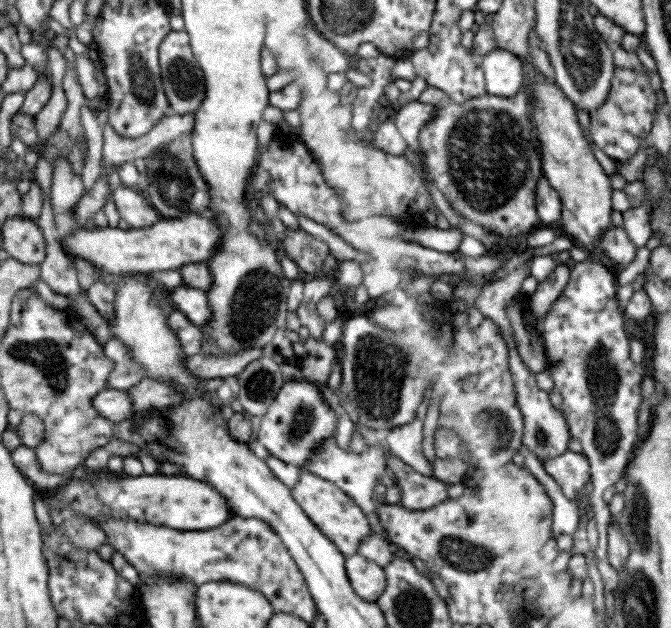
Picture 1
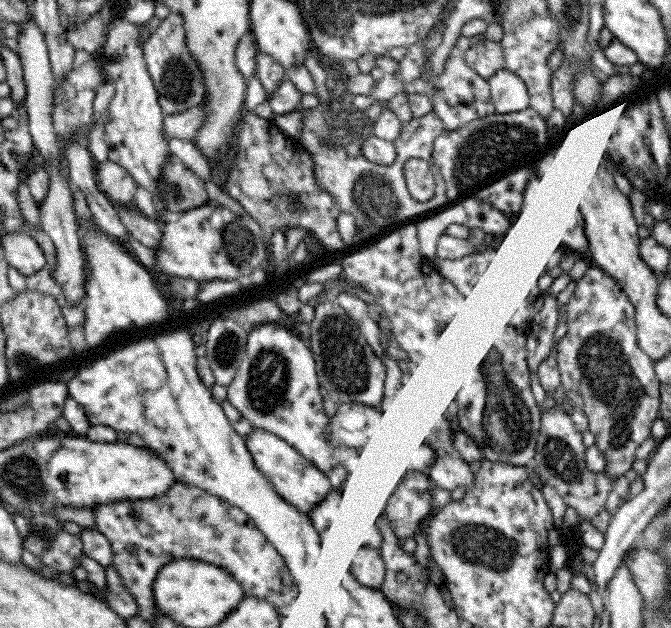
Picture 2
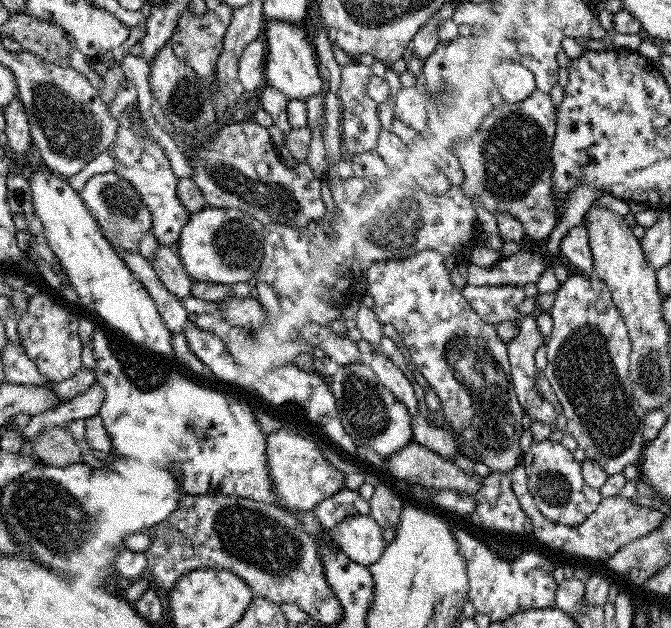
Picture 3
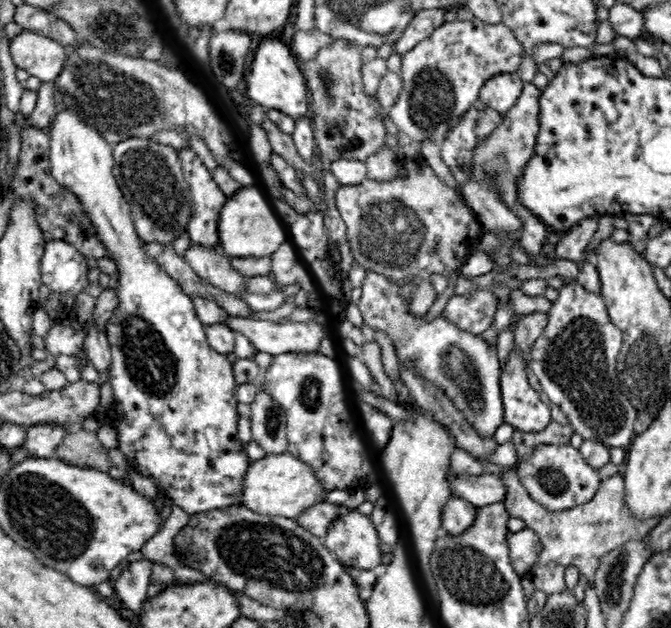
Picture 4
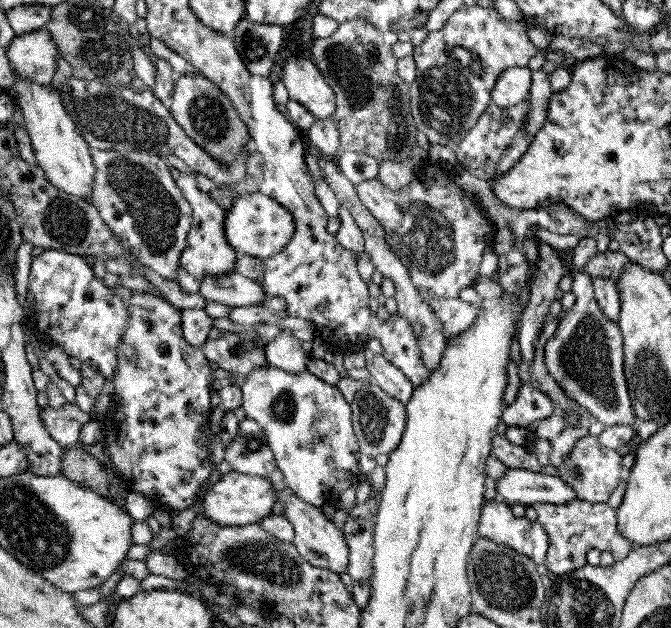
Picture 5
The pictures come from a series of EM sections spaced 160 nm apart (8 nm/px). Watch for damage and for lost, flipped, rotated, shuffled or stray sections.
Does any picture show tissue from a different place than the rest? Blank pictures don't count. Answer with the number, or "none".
none

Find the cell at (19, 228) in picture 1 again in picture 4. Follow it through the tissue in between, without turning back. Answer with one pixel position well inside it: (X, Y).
(66, 269)

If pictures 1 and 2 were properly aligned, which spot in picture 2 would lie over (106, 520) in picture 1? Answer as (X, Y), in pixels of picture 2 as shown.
(74, 482)

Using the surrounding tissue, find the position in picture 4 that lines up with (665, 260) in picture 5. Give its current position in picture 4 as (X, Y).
(660, 262)

